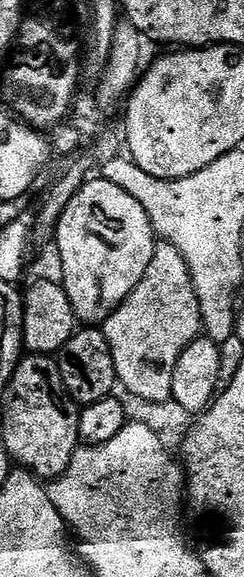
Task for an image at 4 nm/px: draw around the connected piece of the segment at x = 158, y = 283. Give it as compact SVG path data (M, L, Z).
M168 241L157 245L146 276L142 276L138 288L103 322L102 329L114 356L119 385L125 386L128 394L147 402L169 401L178 358L202 334L198 296L190 268L178 248Z

